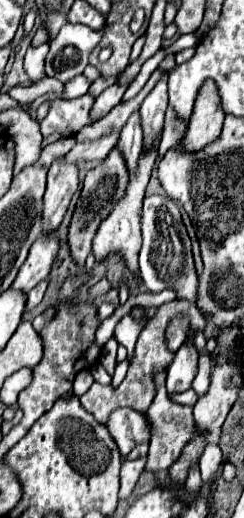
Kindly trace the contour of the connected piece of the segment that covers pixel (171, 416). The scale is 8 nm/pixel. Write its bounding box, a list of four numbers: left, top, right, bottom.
[146,371,202,472]

